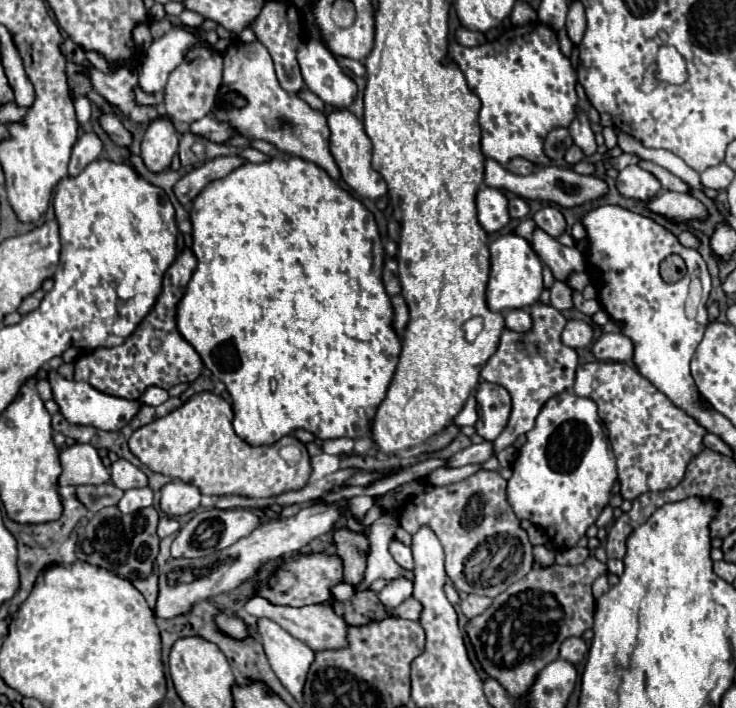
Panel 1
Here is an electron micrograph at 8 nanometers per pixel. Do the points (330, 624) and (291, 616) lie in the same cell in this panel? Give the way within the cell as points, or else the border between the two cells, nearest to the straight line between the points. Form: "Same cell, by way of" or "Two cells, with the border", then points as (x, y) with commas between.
Same cell, by way of (311, 622)

